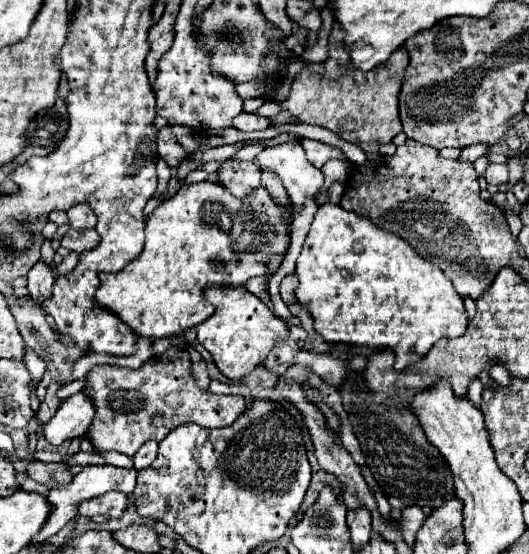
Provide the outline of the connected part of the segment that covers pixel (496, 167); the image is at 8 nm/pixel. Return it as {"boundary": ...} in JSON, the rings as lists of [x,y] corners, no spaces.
{"boundary":[[[490,164],[486,168],[484,178],[486,178],[488,184],[496,184],[496,186],[508,182],[508,168],[506,168],[506,164]]]}

